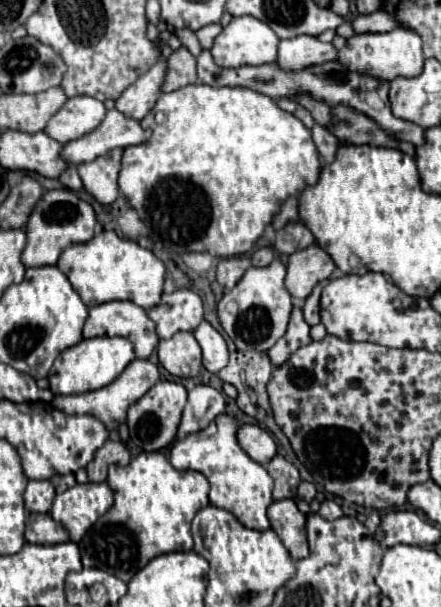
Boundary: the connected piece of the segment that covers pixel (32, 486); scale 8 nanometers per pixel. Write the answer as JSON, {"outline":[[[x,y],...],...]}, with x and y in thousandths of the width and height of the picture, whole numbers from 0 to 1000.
{"outline":[[[63,792],[54,809],[54,829],[68,845],[109,845],[122,819],[127,812],[113,792]]]}

